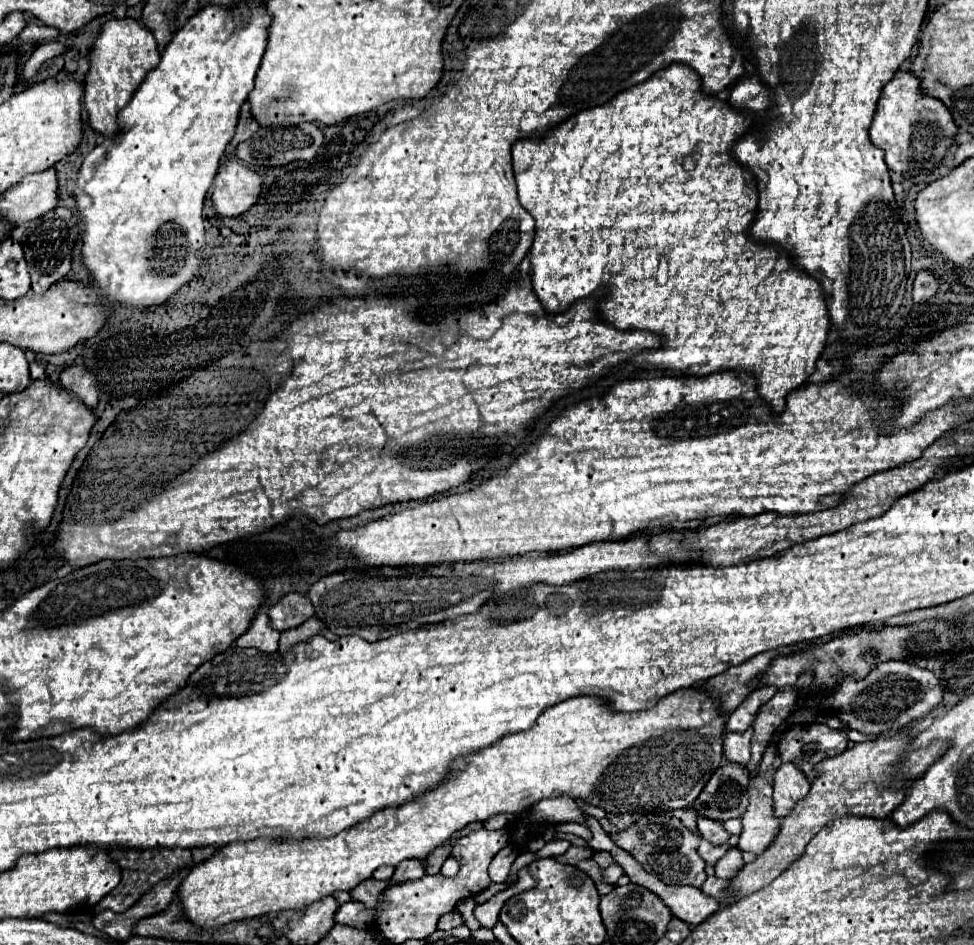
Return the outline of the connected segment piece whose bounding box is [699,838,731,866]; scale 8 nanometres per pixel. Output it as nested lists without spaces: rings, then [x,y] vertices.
[[[701,838],[701,844],[699,844],[699,854],[701,854],[701,858],[703,858],[707,864],[715,866],[715,864],[717,864],[717,860],[719,860],[719,858],[723,858],[723,856],[725,856],[725,852],[727,852],[729,848],[731,848],[729,844],[723,844],[723,846],[713,846],[713,844],[709,844],[709,842],[705,842],[705,840]]]

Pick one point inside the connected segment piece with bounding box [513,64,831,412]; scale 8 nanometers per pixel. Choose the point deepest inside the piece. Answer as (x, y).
(641, 195)

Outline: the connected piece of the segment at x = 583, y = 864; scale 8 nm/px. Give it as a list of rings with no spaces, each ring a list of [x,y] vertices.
[[[593,858],[577,862],[577,868],[579,868],[579,870],[583,870],[583,872],[585,872],[591,880],[595,880],[595,882],[601,882],[601,880],[603,880],[603,876],[601,876],[601,868],[597,866],[597,862],[595,862]]]

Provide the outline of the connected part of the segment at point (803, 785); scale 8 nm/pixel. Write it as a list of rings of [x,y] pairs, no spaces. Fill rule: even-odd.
[[[781,764],[781,768],[775,772],[775,786],[773,786],[773,802],[775,802],[775,814],[779,818],[785,818],[793,806],[809,794],[811,782],[807,776],[793,764]]]

